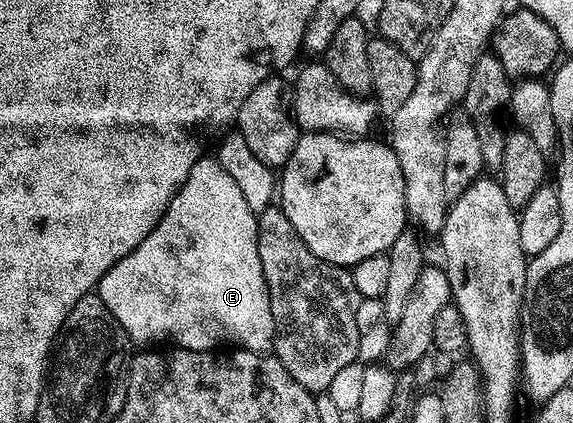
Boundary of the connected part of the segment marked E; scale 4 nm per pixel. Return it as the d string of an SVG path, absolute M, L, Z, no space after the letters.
M204 155L193 163L193 171L189 171L189 179L177 191L177 195L169 203L165 215L153 227L153 231L136 249L125 259L121 259L99 280L97 292L99 298L113 311L113 319L125 327L125 331L130 335L132 342L139 347L147 347L150 341L167 341L171 340L172 346L180 349L201 349L204 351L215 351L220 347L238 347L248 349L254 353L267 353L272 348L275 340L275 320L273 311L269 307L269 291L267 290L267 280L261 271L261 255L257 251L257 239L259 238L259 219L256 213L251 210L249 203L245 203L245 195L241 195L237 182L221 167L221 163L214 156Z

